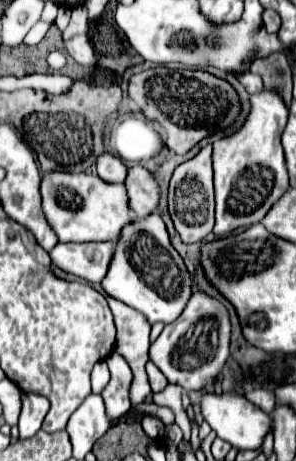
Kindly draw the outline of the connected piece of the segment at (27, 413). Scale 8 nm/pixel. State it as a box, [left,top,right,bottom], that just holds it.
[18,392,50,438]

